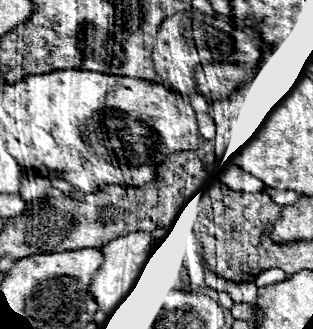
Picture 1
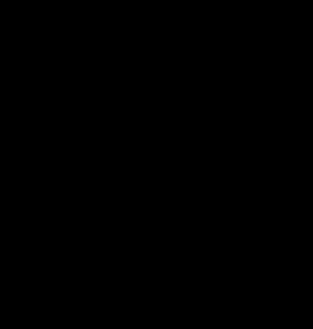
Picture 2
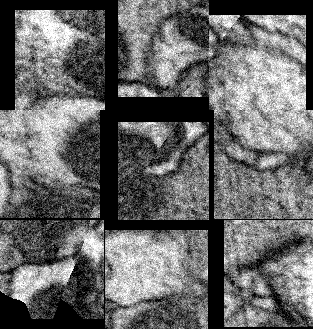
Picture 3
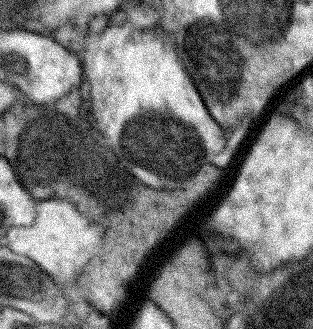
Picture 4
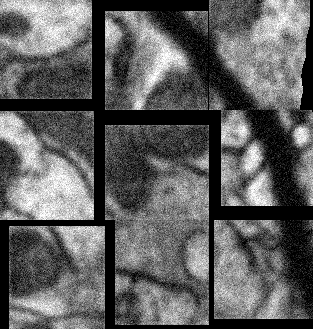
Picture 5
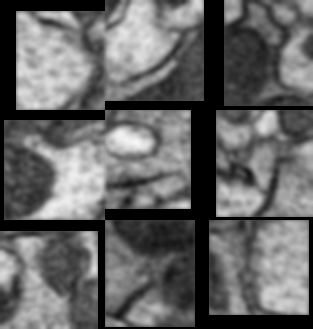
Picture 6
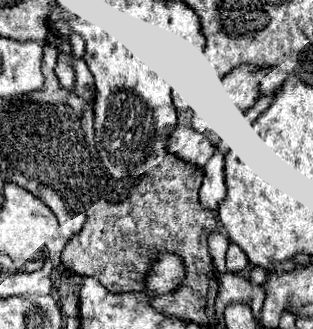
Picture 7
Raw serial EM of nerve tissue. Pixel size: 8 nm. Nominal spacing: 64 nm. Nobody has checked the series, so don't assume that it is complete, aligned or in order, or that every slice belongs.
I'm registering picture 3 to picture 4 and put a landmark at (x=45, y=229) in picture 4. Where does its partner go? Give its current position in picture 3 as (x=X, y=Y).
(x=123, y=265)

